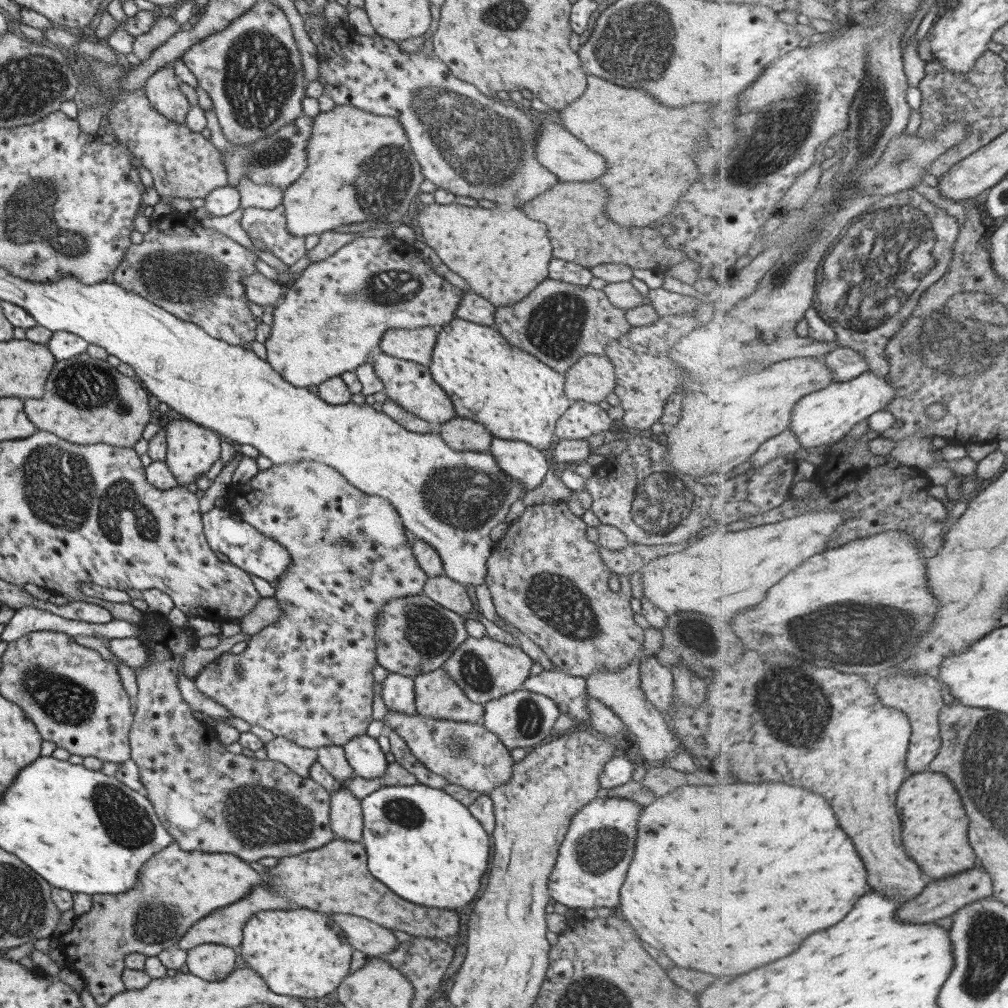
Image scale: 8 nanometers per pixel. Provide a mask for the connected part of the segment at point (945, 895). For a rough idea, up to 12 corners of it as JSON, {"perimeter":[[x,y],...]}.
{"perimeter":[[983,868],[937,880],[901,906],[901,920],[929,924],[993,894]]}

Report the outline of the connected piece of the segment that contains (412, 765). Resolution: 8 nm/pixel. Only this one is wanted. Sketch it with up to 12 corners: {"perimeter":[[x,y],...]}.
{"perimeter":[[384,729],[394,762],[419,784],[441,789],[441,777],[425,768],[401,737]]}

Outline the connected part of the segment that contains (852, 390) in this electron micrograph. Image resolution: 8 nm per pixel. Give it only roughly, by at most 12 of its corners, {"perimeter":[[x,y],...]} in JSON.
{"perimeter":[[871,370],[797,403],[802,448],[827,448],[897,390]]}

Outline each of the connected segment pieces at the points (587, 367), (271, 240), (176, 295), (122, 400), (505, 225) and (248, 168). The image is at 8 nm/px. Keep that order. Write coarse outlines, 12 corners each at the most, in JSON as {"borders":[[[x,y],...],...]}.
{"borders":[[[578,358],[563,375],[571,402],[597,405],[616,386],[609,358]],[[281,204],[243,209],[240,227],[287,266],[306,256]],[[170,212],[113,283],[230,345],[255,340],[258,256]],[[105,359],[56,360],[37,431],[133,448],[147,392]],[[420,206],[419,239],[495,309],[548,277],[521,207]],[[301,115],[220,158],[226,186],[246,177],[281,190],[303,173],[311,118]]]}

